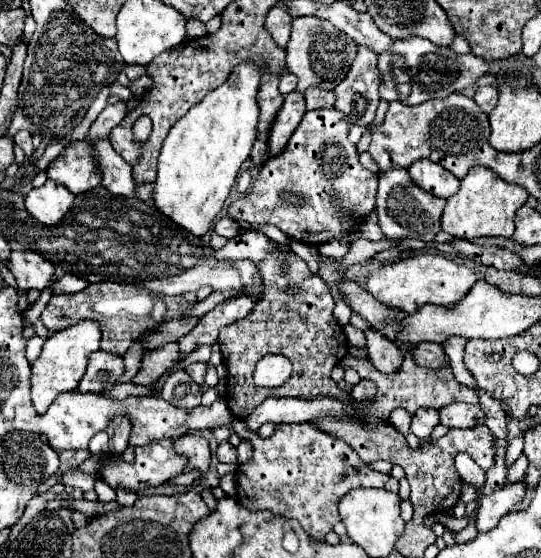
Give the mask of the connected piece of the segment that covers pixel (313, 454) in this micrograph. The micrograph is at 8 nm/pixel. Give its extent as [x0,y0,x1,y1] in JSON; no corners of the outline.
[230,420,388,540]

